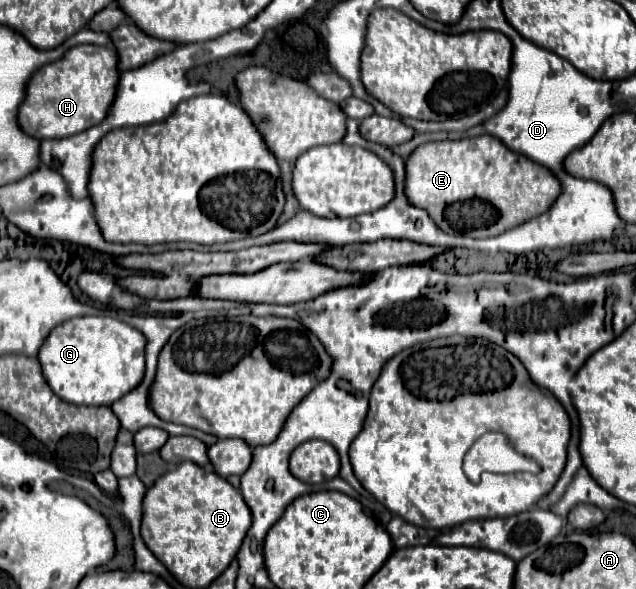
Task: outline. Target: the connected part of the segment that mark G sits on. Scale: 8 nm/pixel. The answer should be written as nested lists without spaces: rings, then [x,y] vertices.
[[[81,316],[55,326],[37,352],[41,372],[51,390],[65,402],[111,406],[143,378],[143,336],[109,316]]]

